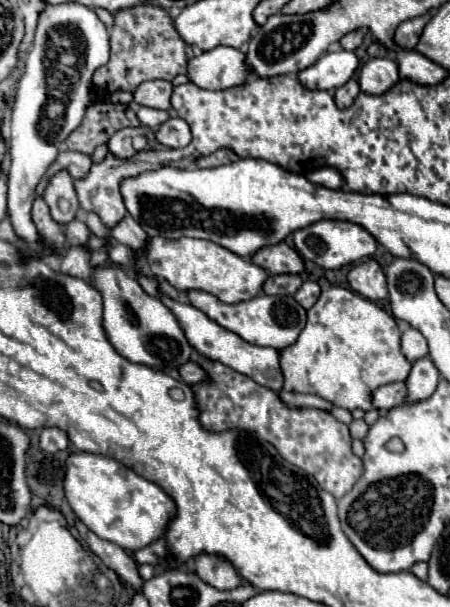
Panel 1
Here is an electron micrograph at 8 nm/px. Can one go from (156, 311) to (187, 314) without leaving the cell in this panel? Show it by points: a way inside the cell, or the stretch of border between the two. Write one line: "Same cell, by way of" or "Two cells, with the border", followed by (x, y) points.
Two cells, with the border (142, 288), (150, 296), (158, 297), (171, 310), (171, 313), (175, 314), (179, 325), (182, 326), (183, 333), (186, 334), (187, 341), (190, 342)

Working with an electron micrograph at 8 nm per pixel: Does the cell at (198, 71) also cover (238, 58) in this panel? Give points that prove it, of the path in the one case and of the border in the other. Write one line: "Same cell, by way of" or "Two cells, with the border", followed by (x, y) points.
Same cell, by way of (218, 55)

